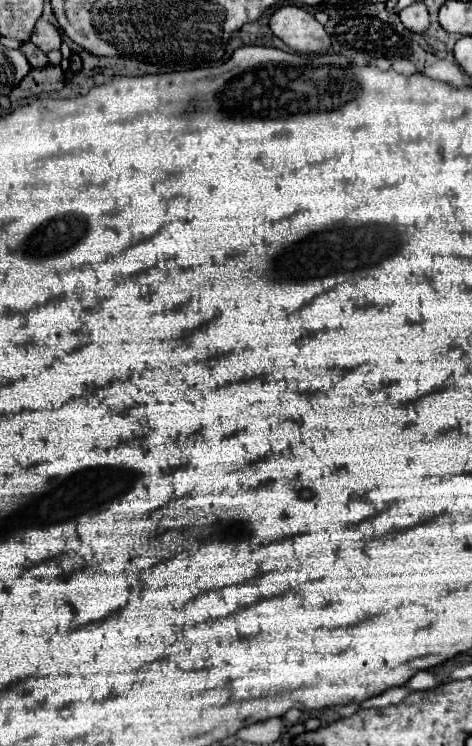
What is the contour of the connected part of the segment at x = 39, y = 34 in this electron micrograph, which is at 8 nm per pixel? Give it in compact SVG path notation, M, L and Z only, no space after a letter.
M38 20L32 32L32 42L42 48L42 52L50 52L50 50L58 50L62 36L58 32L56 26L52 26L48 20Z

